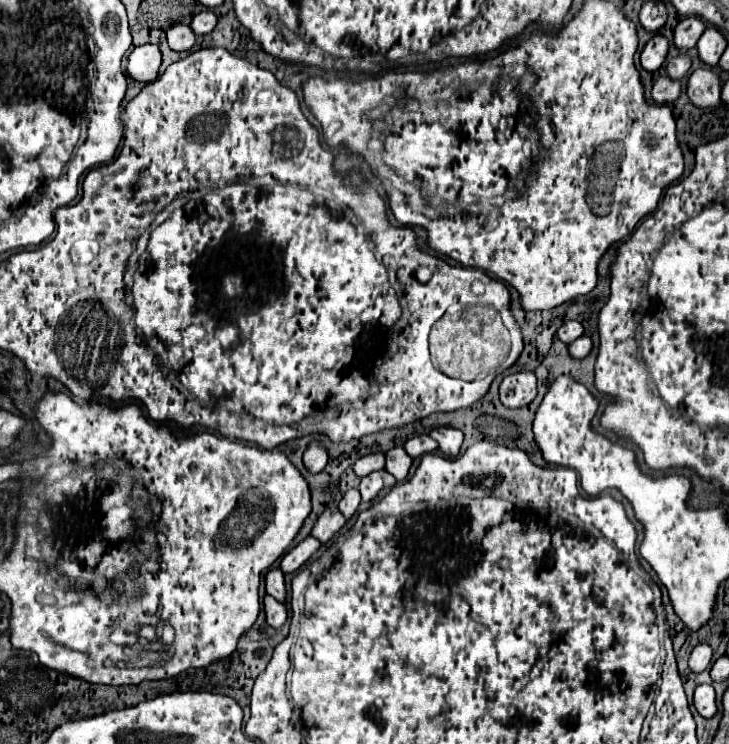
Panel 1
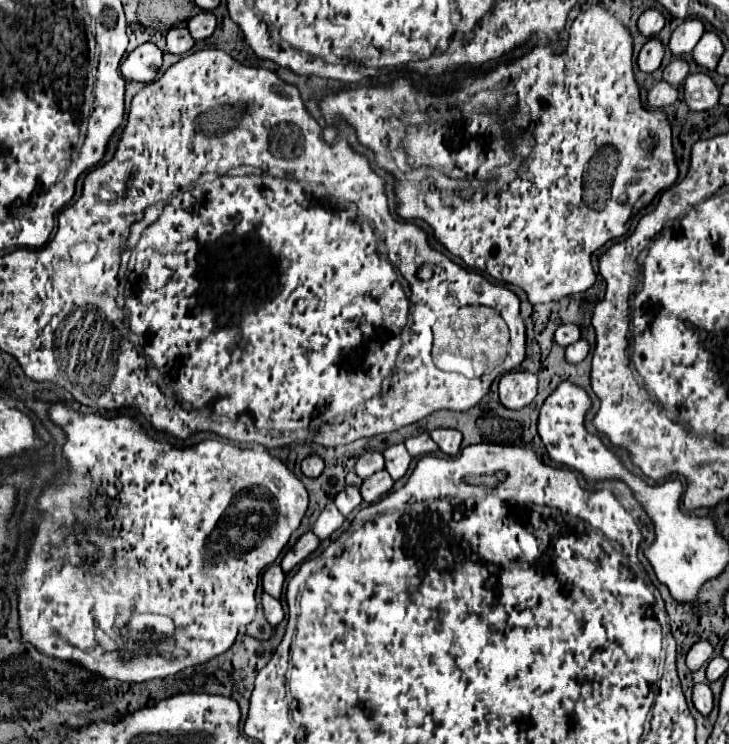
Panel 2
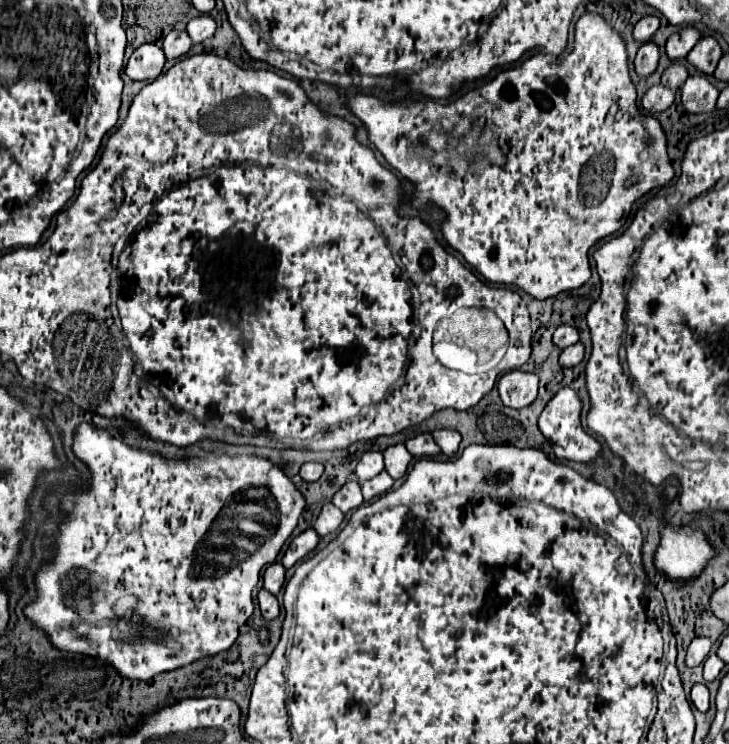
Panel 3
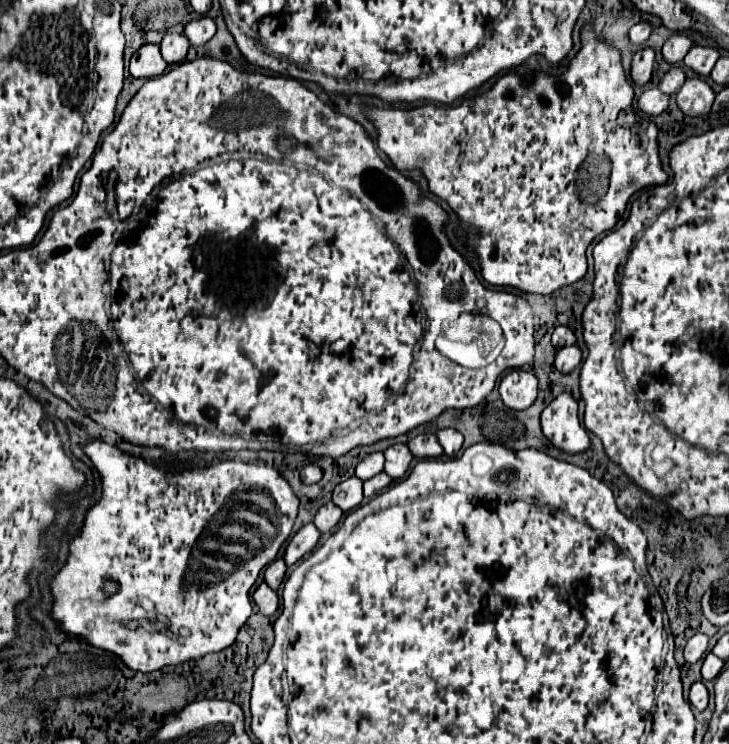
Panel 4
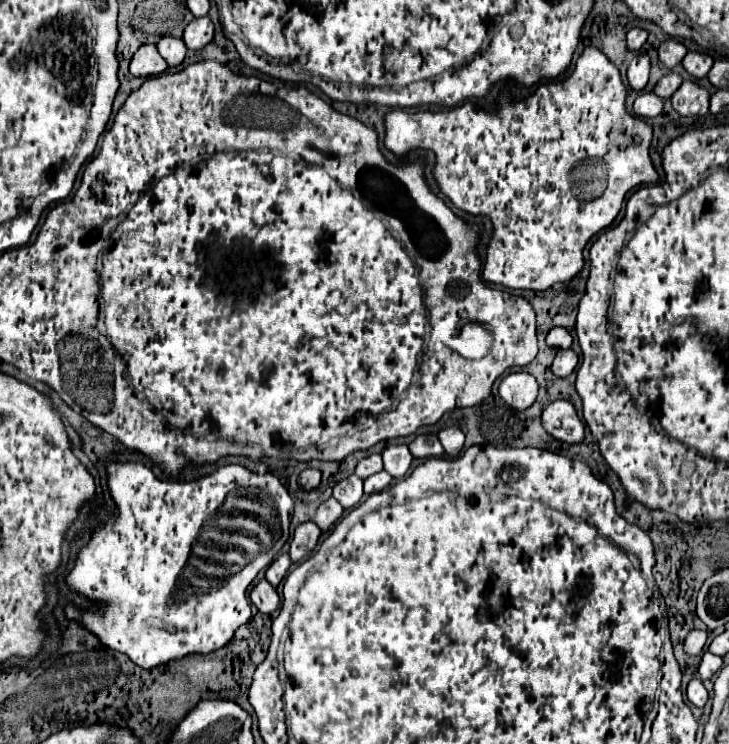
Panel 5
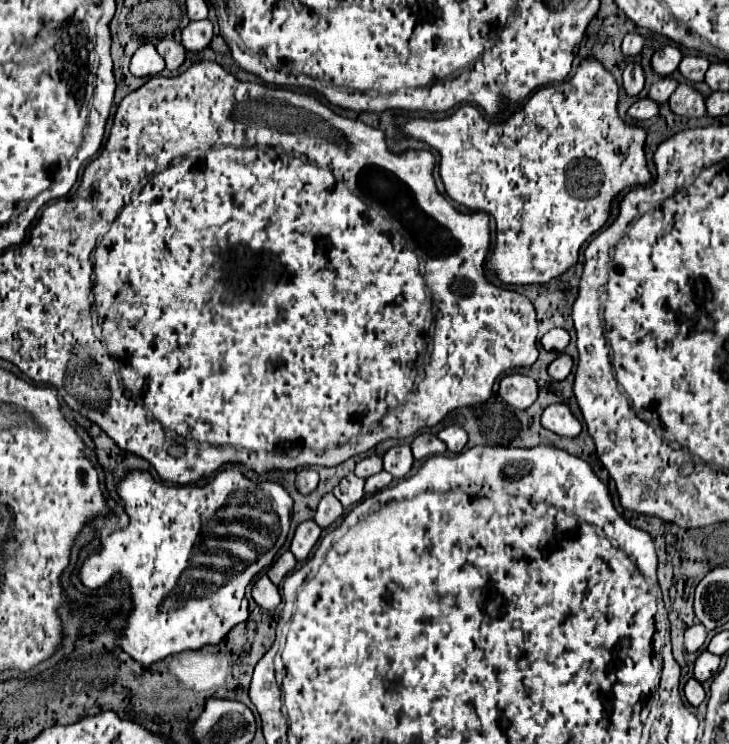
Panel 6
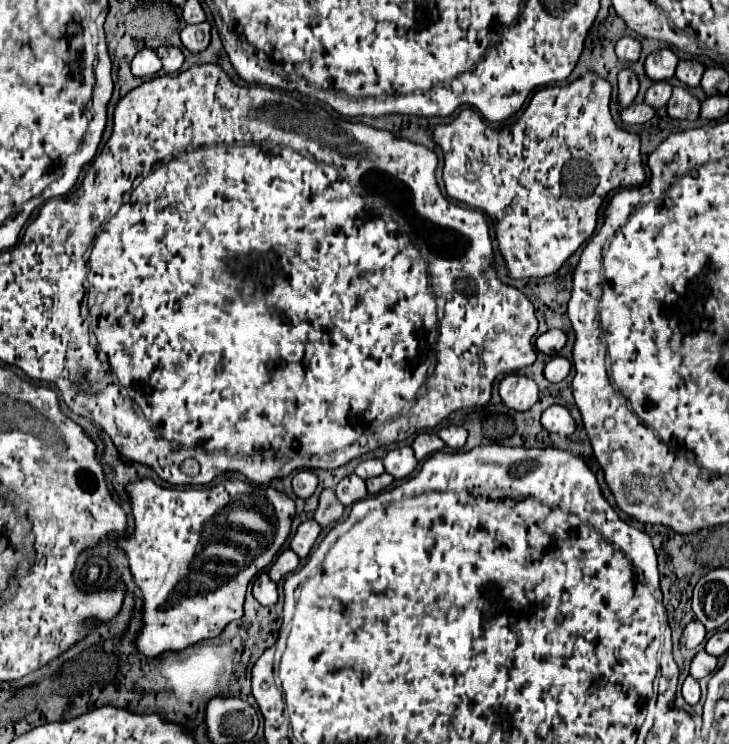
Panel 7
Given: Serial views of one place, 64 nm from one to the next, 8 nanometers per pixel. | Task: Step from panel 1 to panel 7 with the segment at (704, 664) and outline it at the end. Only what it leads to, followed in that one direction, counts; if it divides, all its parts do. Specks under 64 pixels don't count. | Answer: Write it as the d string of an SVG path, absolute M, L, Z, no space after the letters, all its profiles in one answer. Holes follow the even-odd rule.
M692 620L692 622L684 628L684 644L686 644L686 648L696 648L696 646L700 646L704 640L706 640L706 628L704 628L698 620Z

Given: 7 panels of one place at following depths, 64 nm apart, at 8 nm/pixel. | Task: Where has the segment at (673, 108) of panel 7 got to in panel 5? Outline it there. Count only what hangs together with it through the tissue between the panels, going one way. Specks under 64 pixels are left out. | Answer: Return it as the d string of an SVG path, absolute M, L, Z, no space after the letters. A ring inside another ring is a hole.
M686 80L672 96L672 108L682 116L704 116L708 112L710 94L698 84Z

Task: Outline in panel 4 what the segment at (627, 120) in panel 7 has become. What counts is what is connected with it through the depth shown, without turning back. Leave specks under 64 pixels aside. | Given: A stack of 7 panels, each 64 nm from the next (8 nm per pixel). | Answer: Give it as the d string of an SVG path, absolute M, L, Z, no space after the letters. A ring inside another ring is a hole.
M658 88L644 90L642 96L638 98L638 110L642 110L642 112L648 114L648 116L656 116L656 114L660 114L660 112L666 110L668 98L670 98L670 96L662 94Z

